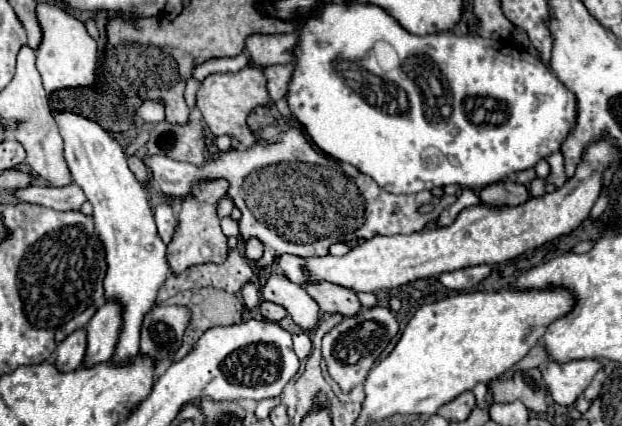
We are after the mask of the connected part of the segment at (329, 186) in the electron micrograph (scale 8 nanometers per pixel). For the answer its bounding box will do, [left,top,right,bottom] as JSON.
[139,127,449,269]

